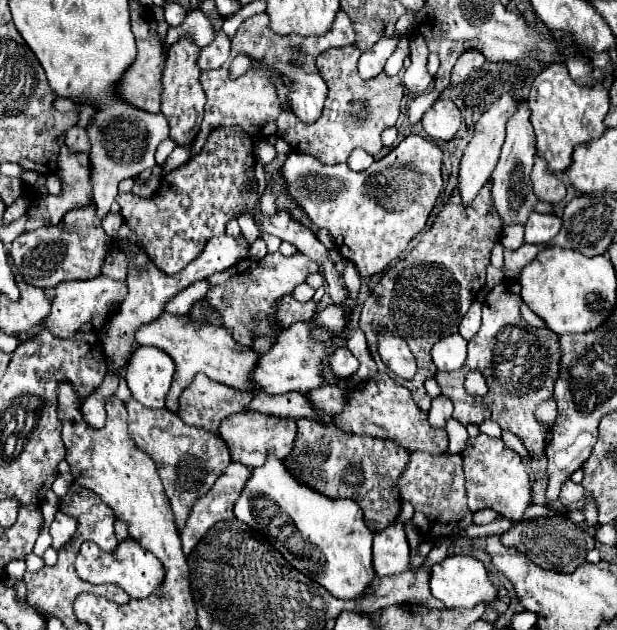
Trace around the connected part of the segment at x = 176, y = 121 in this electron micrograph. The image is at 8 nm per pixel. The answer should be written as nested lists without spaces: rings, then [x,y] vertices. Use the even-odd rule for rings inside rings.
[[[180,37],[174,45],[166,51],[166,67],[164,67],[164,79],[162,79],[162,113],[166,115],[170,123],[170,137],[178,145],[188,145],[196,139],[204,115],[204,91],[200,85],[200,73],[198,67],[198,51],[200,47],[190,37]]]

